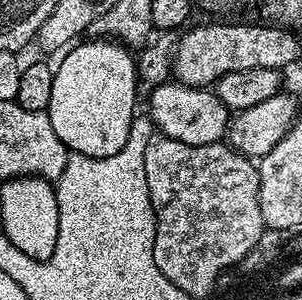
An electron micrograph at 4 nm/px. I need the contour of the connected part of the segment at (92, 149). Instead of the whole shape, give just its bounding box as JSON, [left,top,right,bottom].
[45,40,137,157]

